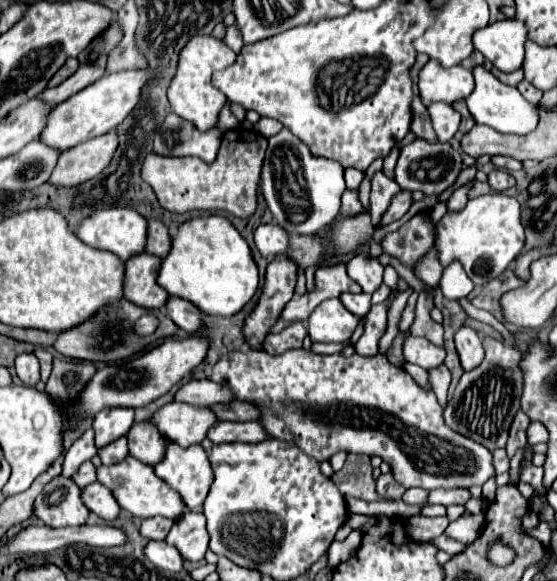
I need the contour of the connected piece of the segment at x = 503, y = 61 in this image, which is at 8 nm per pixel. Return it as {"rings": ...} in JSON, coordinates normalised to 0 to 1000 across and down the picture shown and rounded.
{"rings":[[[925,31],[896,34],[853,55],[849,76],[892,120],[925,124],[939,114],[946,45]]]}

